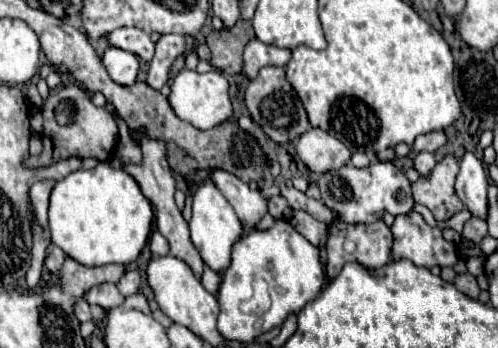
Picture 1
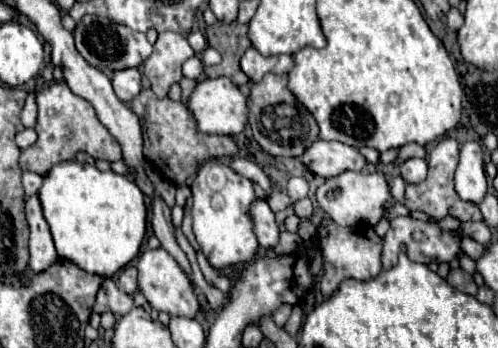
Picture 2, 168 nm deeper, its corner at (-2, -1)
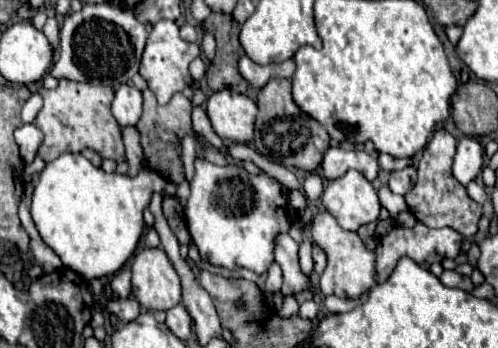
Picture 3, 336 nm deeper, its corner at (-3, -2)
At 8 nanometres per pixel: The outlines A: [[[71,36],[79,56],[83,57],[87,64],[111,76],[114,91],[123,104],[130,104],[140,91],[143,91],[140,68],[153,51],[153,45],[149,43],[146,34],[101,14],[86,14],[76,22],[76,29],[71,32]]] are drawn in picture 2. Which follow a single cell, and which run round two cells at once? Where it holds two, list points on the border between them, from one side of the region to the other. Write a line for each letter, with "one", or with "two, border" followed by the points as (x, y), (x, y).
A: two, border (139, 69), (137, 67), (121, 68), (116, 70), (111, 76)

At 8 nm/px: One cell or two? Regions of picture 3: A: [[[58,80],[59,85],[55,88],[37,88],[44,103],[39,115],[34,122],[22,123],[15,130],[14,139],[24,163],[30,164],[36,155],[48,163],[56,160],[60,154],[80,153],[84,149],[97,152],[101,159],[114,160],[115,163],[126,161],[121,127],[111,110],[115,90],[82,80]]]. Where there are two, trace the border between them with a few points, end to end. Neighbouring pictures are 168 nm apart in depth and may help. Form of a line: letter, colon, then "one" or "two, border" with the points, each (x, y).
A: two, border (31, 123), (42, 133), (37, 154)

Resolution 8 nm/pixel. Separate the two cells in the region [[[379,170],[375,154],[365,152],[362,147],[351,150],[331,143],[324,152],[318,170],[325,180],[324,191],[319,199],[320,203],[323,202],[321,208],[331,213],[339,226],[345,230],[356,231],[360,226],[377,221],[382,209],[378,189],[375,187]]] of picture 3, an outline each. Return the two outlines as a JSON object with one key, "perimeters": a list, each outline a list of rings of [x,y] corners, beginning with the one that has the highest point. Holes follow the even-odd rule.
{"perimeters":[[[[331,143],[324,152],[318,172],[323,180],[328,182],[341,178],[349,169],[357,170],[371,183],[377,182],[377,173],[380,170],[375,154],[365,152],[362,147],[355,150],[342,148],[339,144]]],[[[353,169],[341,178],[325,182],[319,202],[323,202],[321,208],[331,213],[341,228],[350,231],[377,221],[382,209],[375,183]]]]}

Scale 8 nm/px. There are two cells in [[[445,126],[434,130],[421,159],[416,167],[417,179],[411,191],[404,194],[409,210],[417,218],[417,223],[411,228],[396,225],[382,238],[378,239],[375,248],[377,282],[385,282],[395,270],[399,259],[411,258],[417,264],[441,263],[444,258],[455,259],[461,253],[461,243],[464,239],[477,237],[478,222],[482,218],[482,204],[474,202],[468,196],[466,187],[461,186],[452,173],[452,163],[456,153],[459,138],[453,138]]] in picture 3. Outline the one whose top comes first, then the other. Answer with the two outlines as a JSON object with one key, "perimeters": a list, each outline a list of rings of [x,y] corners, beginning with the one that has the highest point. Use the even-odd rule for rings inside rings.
{"perimeters":[[[[445,126],[434,130],[425,149],[422,150],[421,159],[416,167],[417,179],[411,191],[404,194],[409,210],[417,221],[430,228],[449,227],[457,230],[464,239],[477,237],[478,222],[482,218],[482,204],[474,202],[468,196],[466,187],[461,186],[452,173],[452,163],[456,153],[459,138],[453,138]]],[[[417,222],[411,228],[396,225],[387,232],[382,238],[378,239],[378,244],[375,248],[376,255],[376,277],[377,282],[385,282],[395,270],[399,259],[402,257],[411,258],[417,264],[427,262],[427,264],[441,263],[444,258],[455,259],[461,253],[461,243],[464,241],[463,235],[459,234],[453,228],[430,228],[421,222]]]]}

